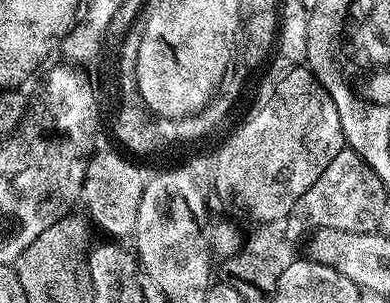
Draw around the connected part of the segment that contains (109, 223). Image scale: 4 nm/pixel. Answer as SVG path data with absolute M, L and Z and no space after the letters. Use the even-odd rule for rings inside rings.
M106 149L98 153L94 158L91 156L85 162L86 174L82 184L81 200L86 201L86 209L90 217L106 233L111 233L111 238L129 238L136 227L136 211L140 211L140 195L144 191L147 178L142 177L142 169L129 161L129 156L121 152L113 153ZM119 153L119 154L118 154ZM126 156L126 157L121 157ZM91 160L91 161L90 161Z

